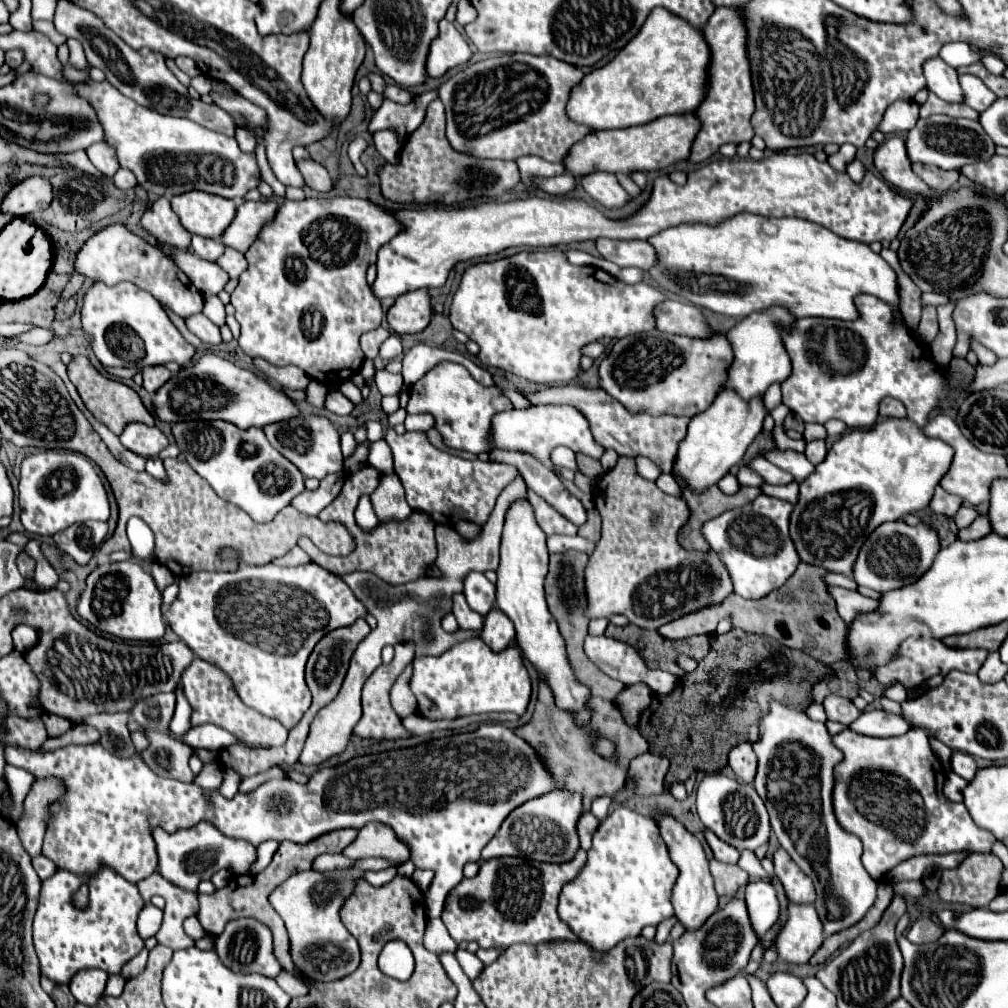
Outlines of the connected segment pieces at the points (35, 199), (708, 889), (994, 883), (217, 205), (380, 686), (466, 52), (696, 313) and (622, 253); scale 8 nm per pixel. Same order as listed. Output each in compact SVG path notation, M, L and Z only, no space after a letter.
M29 177L9 189L1 209L11 215L27 217L37 209L47 209L53 201L53 187L43 177Z
M651 807L649 817L657 823L661 839L665 841L665 845L669 849L671 861L679 869L679 877L677 877L677 881L673 885L673 897L671 897L673 907L675 907L675 915L687 927L687 931L697 929L703 923L703 919L707 919L717 909L717 893L713 889L713 877L709 873L709 861L705 857L705 851L703 851L699 839L693 837L681 821L677 821L669 813L665 813L663 809Z
M969 853L965 861L957 869L945 869L937 895L953 905L971 905L971 907L987 907L993 897L999 895L999 879L1001 879L1003 863L993 853Z
M189 191L171 199L171 209L179 215L189 233L217 239L235 217L235 201L219 195Z
M397 643L395 645L395 657L393 657L391 665L383 665L379 669L375 669L375 673L367 679L365 693L363 693L363 717L361 717L361 723L357 723L357 727L353 729L353 735L363 737L363 739L387 739L387 741L411 737L405 731L405 727L401 725L401 719L397 717L397 713L393 711L393 707L389 703L389 687L395 683L399 673L413 661L413 657L415 657L415 645Z
M443 19L439 23L439 37L431 43L431 53L427 57L427 73L431 77L443 77L449 69L459 67L471 59L471 49L463 35L453 23Z
M679 299L661 301L655 307L655 329L661 333L685 335L685 337L709 337L711 331L705 325L701 311Z
M595 239L599 255L619 267L639 267L647 271L655 265L655 249L647 241L613 241Z

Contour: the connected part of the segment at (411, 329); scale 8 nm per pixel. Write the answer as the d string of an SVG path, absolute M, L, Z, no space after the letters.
M417 289L397 297L393 307L387 311L389 329L397 335L419 333L431 321L431 299L425 289Z

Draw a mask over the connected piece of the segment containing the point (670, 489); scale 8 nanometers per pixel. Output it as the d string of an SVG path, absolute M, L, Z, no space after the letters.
M662 474L655 483L659 489L667 494L671 494L675 497L681 497L682 495L682 491L678 483L671 474Z

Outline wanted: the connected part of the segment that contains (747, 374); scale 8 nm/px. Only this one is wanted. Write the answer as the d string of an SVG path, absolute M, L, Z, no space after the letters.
M769 307L765 311L751 313L741 323L737 323L727 339L733 345L735 361L729 367L729 379L725 387L735 389L745 401L759 397L775 381L785 381L791 375L791 359L783 345L783 333L787 333L795 323L795 315L785 307Z

